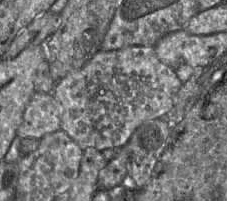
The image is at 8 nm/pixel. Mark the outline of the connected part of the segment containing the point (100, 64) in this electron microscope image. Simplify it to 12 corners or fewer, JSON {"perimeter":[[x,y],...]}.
{"perimeter":[[155,47],[100,50],[53,89],[82,150],[175,122],[182,84]]}

